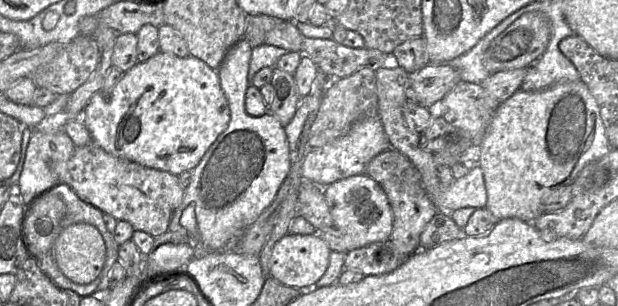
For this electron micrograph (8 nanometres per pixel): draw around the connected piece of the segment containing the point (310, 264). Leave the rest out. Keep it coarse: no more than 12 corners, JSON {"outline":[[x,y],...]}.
{"outline":[[316,233],[286,234],[269,276],[312,289],[331,249]]}

